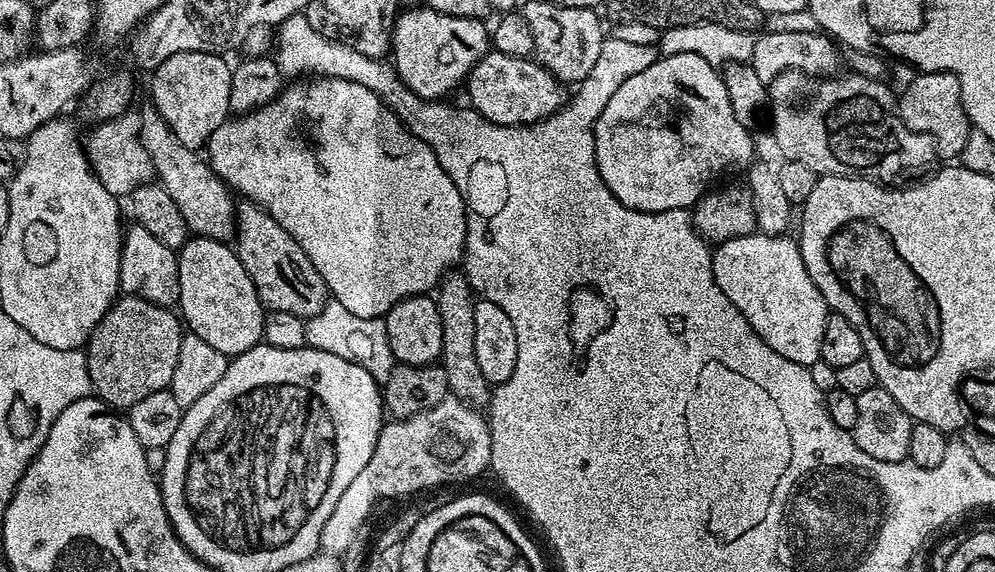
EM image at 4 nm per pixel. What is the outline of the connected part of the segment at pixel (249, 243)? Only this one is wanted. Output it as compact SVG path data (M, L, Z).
M247 198L241 199L236 206L234 223L236 257L242 262L246 274L250 274L250 282L254 282L254 290L267 311L286 310L286 314L298 314L307 321L324 309L330 293L322 274L314 270L314 262L306 258L302 246L274 222L265 208L259 208Z

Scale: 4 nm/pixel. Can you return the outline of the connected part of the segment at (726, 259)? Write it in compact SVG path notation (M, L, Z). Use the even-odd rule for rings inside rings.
M753 230L748 236L721 240L712 254L712 269L722 294L782 358L805 366L820 359L822 330L830 311L802 262L799 243L791 235L768 236Z

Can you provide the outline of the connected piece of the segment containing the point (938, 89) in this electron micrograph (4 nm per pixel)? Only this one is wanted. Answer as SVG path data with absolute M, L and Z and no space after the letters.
M920 72L904 88L904 93L899 93L898 107L904 125L918 134L926 134L936 143L937 157L959 157L962 146L966 146L966 138L970 131L970 121L966 110L960 101L960 83L954 74L949 72Z

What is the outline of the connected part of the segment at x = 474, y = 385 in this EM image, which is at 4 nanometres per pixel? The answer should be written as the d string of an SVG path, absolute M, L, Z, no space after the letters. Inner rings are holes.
M449 271L440 281L434 299L442 318L442 354L439 363L448 376L449 393L465 402L487 401L490 385L478 367L478 357L474 355L474 306L477 297L468 285L468 278L463 271Z

